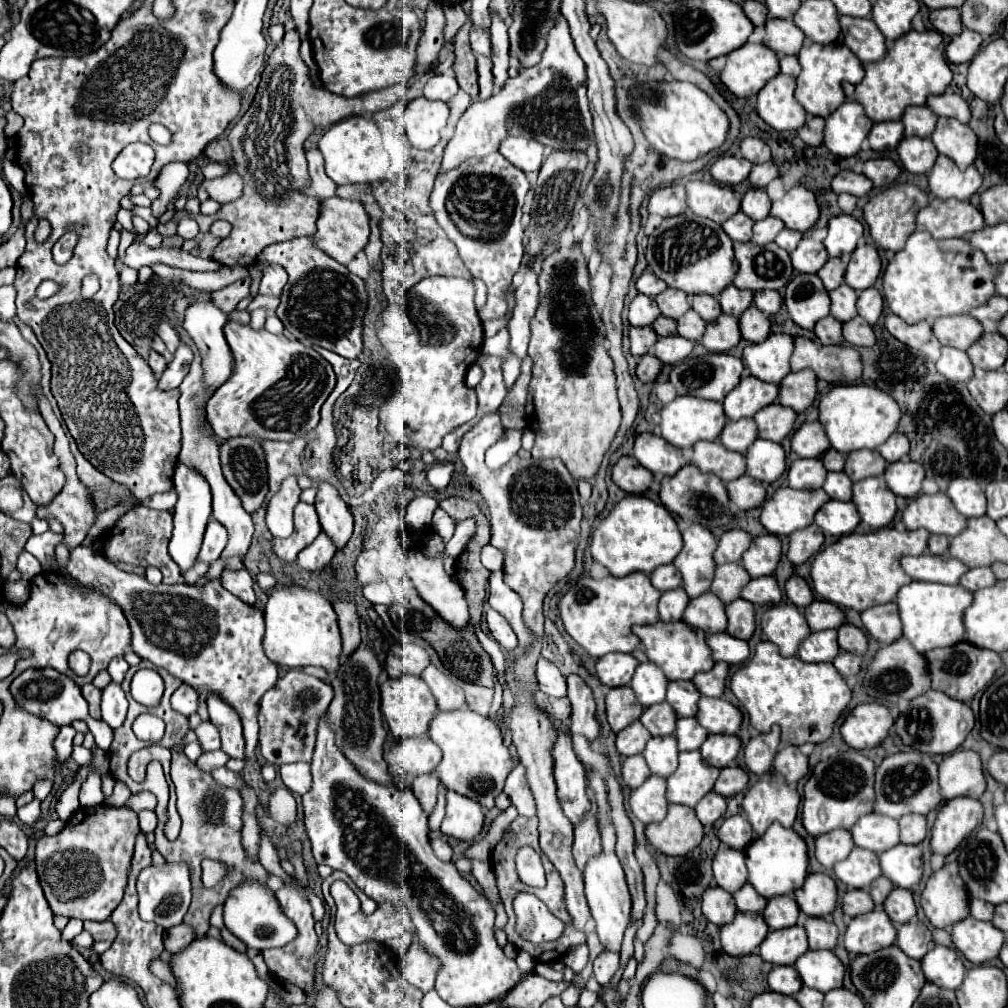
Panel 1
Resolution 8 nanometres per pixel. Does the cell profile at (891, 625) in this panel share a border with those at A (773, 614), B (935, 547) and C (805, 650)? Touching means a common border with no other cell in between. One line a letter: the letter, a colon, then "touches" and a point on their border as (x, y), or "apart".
A: apart
B: apart
C: apart

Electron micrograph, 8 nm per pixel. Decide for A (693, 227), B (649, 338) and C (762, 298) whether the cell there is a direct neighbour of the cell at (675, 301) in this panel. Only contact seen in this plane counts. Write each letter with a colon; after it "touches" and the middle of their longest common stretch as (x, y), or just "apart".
A: touches (680, 289)
B: apart
C: apart

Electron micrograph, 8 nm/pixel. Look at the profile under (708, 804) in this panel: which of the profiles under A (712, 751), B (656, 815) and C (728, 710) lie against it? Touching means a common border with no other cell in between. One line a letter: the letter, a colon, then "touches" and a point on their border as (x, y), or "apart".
A: apart
B: apart
C: apart

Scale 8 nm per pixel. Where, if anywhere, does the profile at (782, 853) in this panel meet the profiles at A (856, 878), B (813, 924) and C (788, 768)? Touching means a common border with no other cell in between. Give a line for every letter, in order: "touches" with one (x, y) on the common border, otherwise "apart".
A: apart
B: apart
C: apart

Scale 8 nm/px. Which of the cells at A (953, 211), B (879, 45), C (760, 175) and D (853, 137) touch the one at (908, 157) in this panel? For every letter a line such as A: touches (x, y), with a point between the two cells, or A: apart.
A: apart
B: apart
C: apart
D: apart

